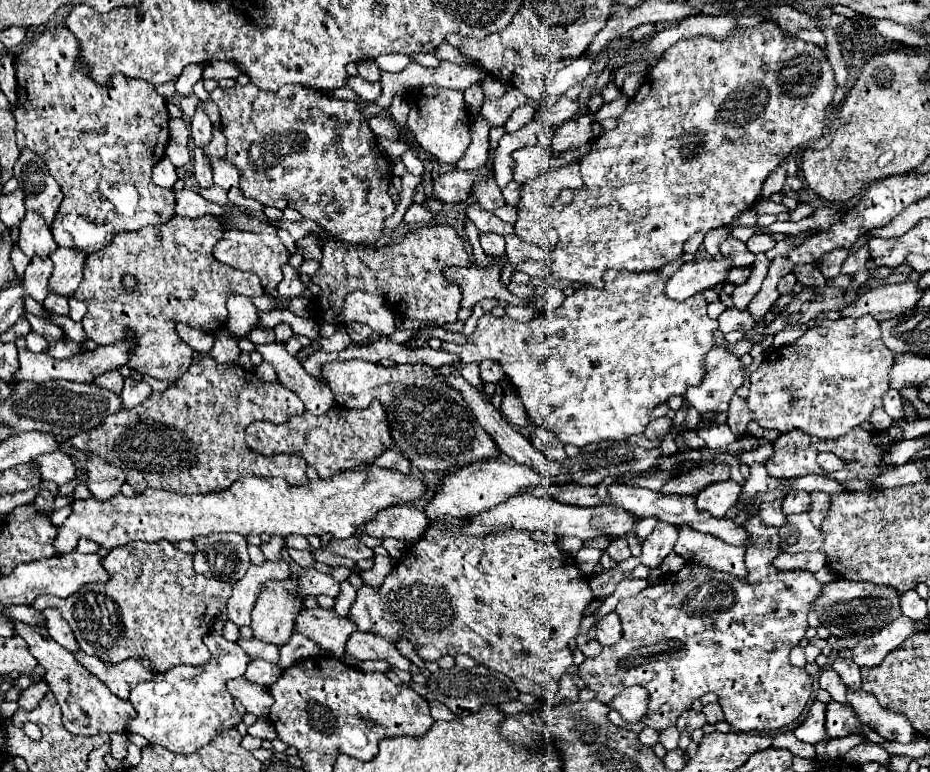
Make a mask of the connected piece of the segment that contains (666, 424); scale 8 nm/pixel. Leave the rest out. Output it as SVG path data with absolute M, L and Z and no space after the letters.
M659 417L659 419L651 419L647 423L645 429L645 437L647 439L657 439L657 437L665 437L671 429L671 419L669 417Z

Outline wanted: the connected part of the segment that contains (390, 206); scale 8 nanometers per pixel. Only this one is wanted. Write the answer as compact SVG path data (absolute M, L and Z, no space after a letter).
M253 83L231 89L217 87L211 99L221 113L221 131L227 137L227 161L241 171L241 191L245 197L277 209L291 207L305 219L317 221L329 235L351 245L369 245L383 235L383 221L395 211L395 203L387 193L391 167L355 101L335 99L301 85L263 91Z

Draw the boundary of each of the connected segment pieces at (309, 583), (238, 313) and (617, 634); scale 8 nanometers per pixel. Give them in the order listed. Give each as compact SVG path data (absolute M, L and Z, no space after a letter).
M311 567L301 569L297 581L299 581L299 587L301 587L301 595L303 597L305 595L313 595L313 597L317 597L317 595L337 597L339 591L341 591L339 583L331 575L323 575L323 573L319 573L319 571L311 569Z
M231 295L227 301L227 329L235 335L247 335L258 323L258 310L251 299L243 295Z
M609 613L601 617L601 621L595 625L595 639L601 645L615 645L621 637L623 637L621 619L617 613Z

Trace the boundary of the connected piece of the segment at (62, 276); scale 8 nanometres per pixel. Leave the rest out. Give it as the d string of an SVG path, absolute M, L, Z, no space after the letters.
M57 247L51 253L51 259L53 259L53 265L55 265L55 271L49 279L51 291L55 291L59 295L71 295L81 283L87 255L75 251L75 249Z

